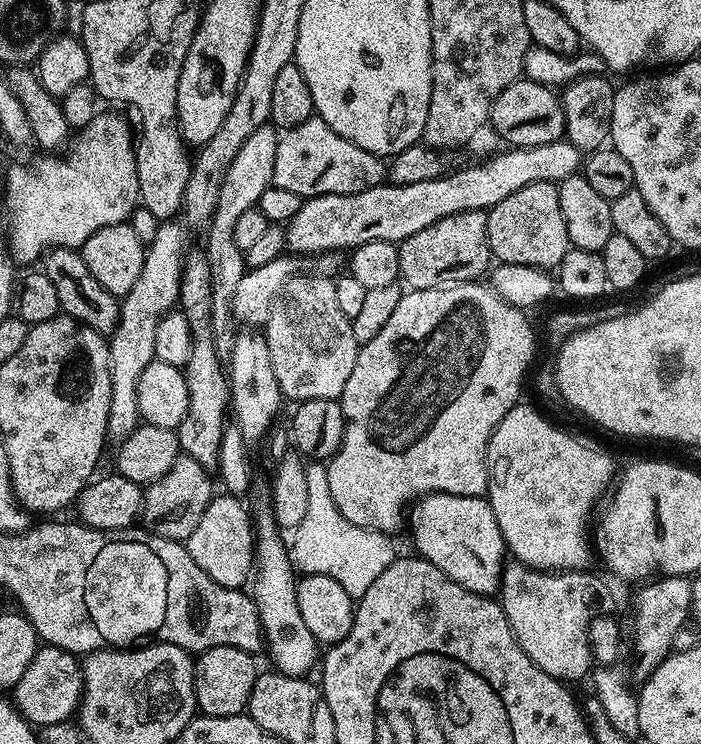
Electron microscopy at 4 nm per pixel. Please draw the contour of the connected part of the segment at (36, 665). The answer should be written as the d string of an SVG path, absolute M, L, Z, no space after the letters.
M53 644L37 647L34 658L30 658L30 666L26 666L26 674L18 678L16 687L11 689L10 696L21 716L33 726L57 724L63 720L71 721L80 707L80 696L84 693L84 670L77 653L55 648Z

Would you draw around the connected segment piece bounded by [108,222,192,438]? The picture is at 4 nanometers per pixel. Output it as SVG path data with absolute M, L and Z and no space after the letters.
M161 223L158 234L154 234L154 238L146 245L142 274L138 274L138 282L134 282L134 286L130 286L130 290L120 300L118 326L108 340L112 383L108 436L112 438L127 438L142 423L136 401L138 378L155 357L158 322L165 312L171 312L177 307L180 298L184 258L192 236L186 225L176 223Z

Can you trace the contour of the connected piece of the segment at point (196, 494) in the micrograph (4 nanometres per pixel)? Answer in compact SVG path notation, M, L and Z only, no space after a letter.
M181 455L153 484L144 488L144 507L142 524L147 531L167 540L186 542L190 534L198 526L202 514L206 514L206 506L210 506L214 489L209 469L203 468L194 458Z

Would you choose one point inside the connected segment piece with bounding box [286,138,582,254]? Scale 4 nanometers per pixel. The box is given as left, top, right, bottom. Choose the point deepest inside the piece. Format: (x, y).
(388, 212)

